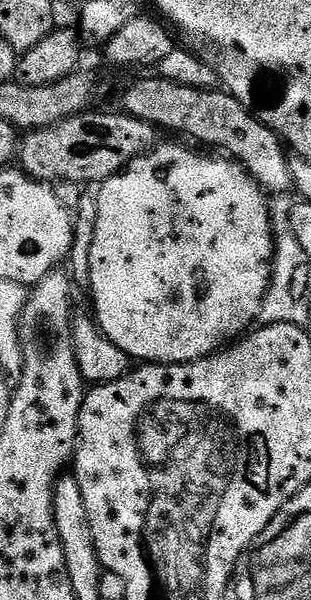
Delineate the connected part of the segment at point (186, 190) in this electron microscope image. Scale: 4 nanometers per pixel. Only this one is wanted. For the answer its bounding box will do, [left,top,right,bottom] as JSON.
[89,144,275,364]

